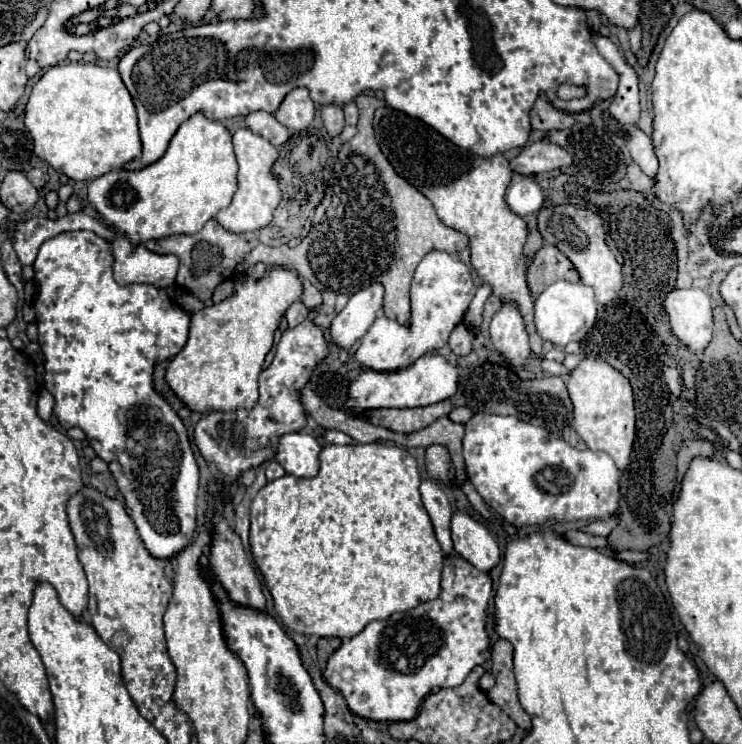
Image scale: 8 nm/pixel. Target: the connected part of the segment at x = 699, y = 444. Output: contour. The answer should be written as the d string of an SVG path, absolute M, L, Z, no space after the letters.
M685 440L677 452L677 482L681 482L687 464L693 456L713 456L715 448L707 440Z

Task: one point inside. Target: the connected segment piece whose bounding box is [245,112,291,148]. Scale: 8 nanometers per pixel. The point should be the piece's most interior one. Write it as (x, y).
(266, 125)

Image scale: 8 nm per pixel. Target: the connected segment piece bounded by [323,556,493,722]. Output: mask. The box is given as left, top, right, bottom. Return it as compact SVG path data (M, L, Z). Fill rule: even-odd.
M447 556L439 598L423 602L413 610L397 612L387 620L375 620L357 636L343 640L341 648L327 660L323 672L327 684L337 688L347 700L349 710L365 720L413 720L427 694L437 688L463 684L475 666L489 660L491 640L485 624L491 592L493 580L489 572L473 568L461 556ZM419 656L427 656L421 668ZM343 668L353 670L351 682L341 678Z

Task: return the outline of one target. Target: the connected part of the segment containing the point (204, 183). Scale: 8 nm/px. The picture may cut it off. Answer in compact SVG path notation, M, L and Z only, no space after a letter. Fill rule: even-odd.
M197 112L179 126L161 160L137 172L113 170L101 178L95 178L89 184L87 200L107 224L117 228L119 234L129 236L129 240L135 244L143 244L145 240L153 238L165 238L171 234L195 234L205 226L207 220L215 218L221 208L227 208L231 204L231 198L237 190L237 168L239 166L235 160L229 130L221 122L207 118L203 112Z

